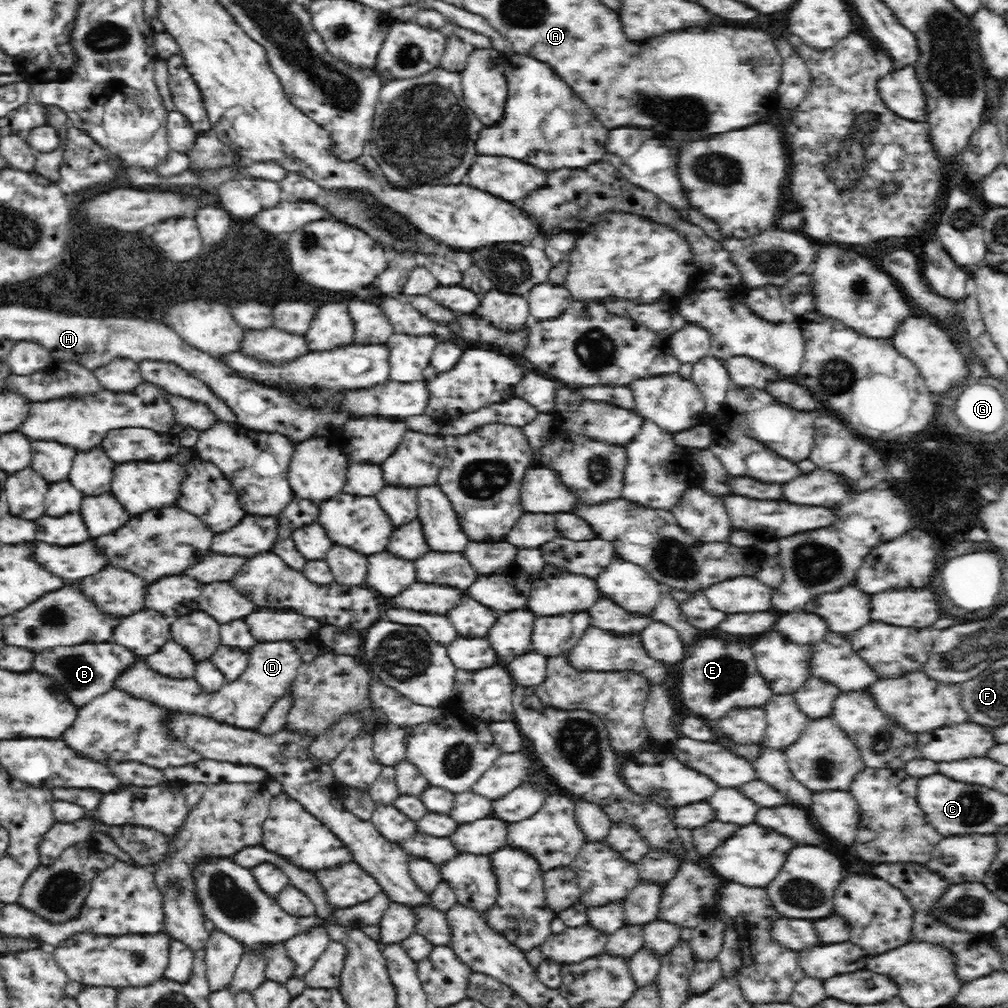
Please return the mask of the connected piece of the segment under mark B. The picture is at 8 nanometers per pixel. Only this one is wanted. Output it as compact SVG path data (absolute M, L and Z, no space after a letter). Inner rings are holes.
M108 640L96 644L51 648L37 653L33 664L36 672L46 672L58 684L64 684L64 692L68 692L67 695L71 697L72 704L84 706L92 698L112 690L114 680L118 679L122 672L128 670L136 660L138 660L138 655L130 652L127 646Z

